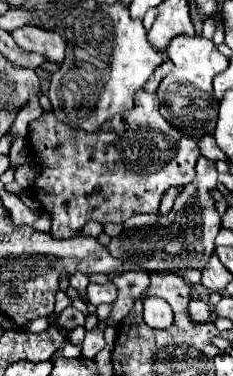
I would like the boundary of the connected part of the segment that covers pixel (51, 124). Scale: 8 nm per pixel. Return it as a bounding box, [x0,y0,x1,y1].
[29,90,201,238]

